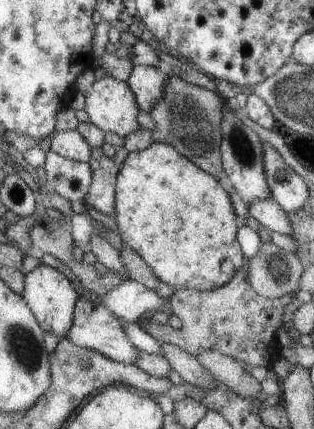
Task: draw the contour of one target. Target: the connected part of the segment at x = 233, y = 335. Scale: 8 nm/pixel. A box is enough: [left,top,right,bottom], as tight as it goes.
[140,267,296,367]

